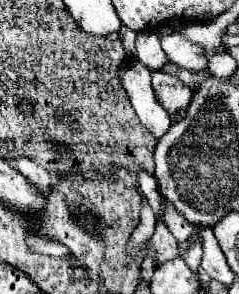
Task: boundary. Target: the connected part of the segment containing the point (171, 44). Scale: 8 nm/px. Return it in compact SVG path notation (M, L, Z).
M166 34L160 36L160 44L166 50L166 56L170 58L172 64L188 70L204 70L208 66L206 56L200 46L192 44L180 34Z

